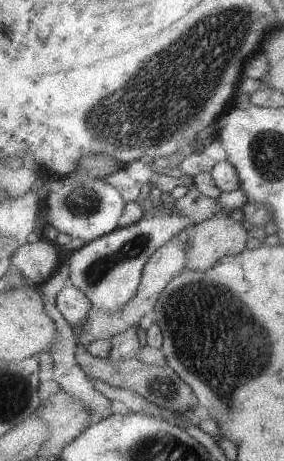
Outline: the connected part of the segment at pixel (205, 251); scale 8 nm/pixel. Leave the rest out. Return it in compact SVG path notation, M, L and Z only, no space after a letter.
M222 214L191 227L185 251L187 269L209 271L224 257L243 253L250 235L239 217Z

